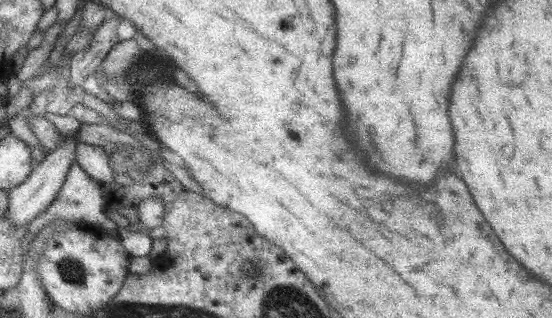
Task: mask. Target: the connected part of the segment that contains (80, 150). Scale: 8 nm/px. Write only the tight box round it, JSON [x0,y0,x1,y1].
[75,141,114,184]

